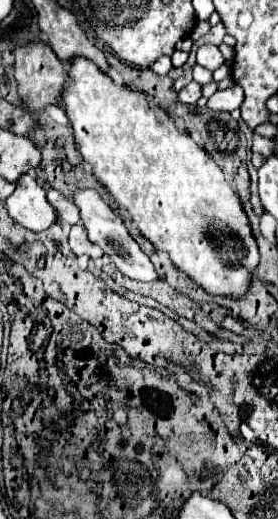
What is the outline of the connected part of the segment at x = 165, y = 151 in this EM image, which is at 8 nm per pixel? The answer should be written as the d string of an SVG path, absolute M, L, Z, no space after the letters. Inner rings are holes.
M75 58L69 66L69 78L67 88L63 90L65 112L73 126L79 152L83 160L89 162L95 178L107 188L115 202L131 214L139 232L151 240L157 250L169 256L182 277L197 282L209 294L243 298L249 290L253 270L259 264L259 252L249 220L233 188L225 182L221 168L191 136L185 136L175 128L173 118L163 112L153 98L117 86L91 60Z

